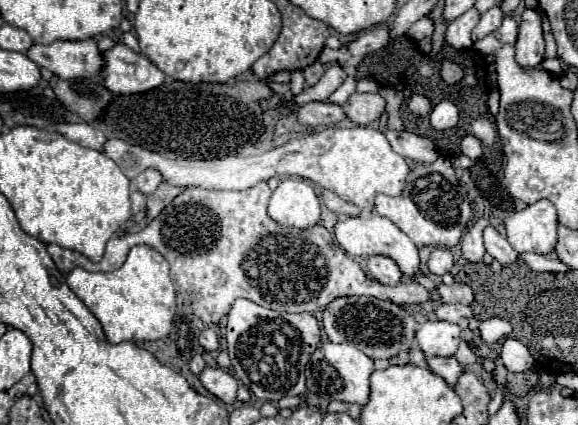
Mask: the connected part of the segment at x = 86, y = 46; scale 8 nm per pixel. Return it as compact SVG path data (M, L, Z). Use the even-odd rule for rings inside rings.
M94 39L54 41L50 45L34 43L26 51L26 57L38 67L50 69L60 79L94 77L100 71L100 65L104 65Z

